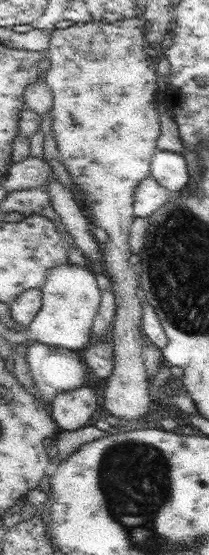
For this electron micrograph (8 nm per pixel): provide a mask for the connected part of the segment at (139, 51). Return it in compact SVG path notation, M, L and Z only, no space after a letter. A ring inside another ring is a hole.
M144 16L124 19L114 23L92 21L92 23L74 24L68 28L56 29L50 49L52 66L47 73L47 81L55 95L53 111L54 133L60 151L59 159L65 164L75 182L76 189L85 197L85 208L93 213L96 225L109 233L109 241L104 248L104 266L113 281L117 296L118 313L113 325L113 345L116 355L116 371L108 379L103 405L110 414L128 421L142 421L148 415L152 396L152 380L148 373L144 353L144 330L142 299L138 295L140 273L132 264L132 231L137 221L135 210L136 197L147 177L153 175L153 163L158 151L158 139L162 135L161 111L158 106L158 62L146 53L148 35L147 19Z

